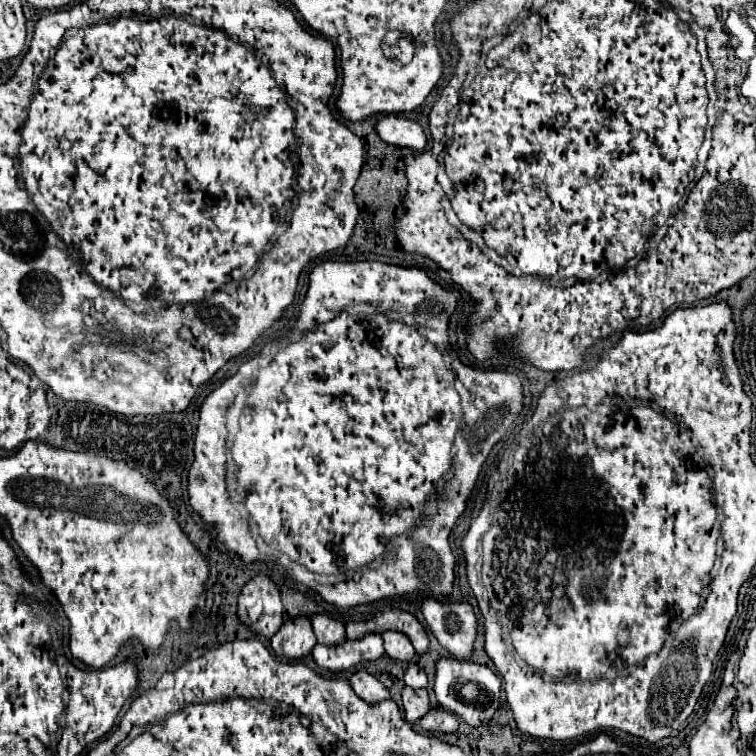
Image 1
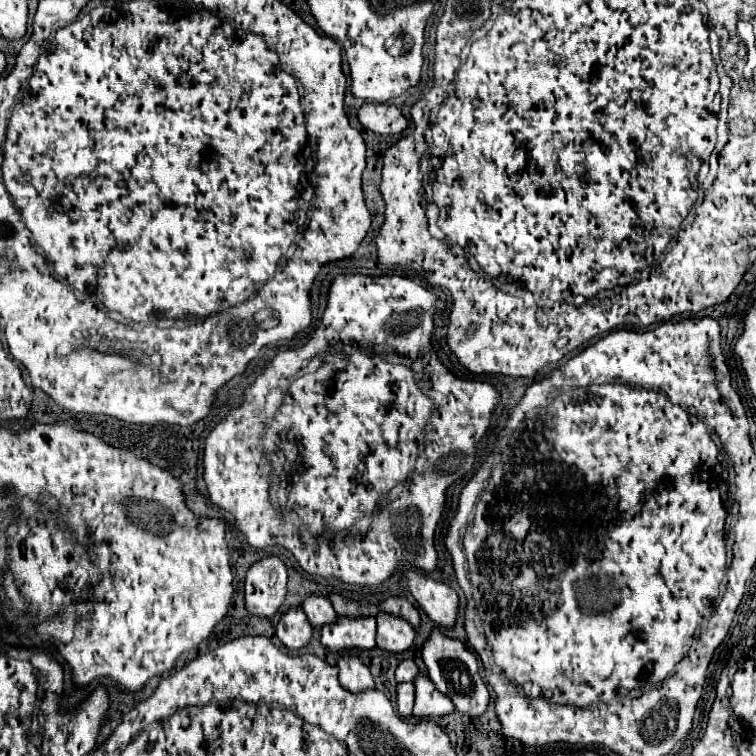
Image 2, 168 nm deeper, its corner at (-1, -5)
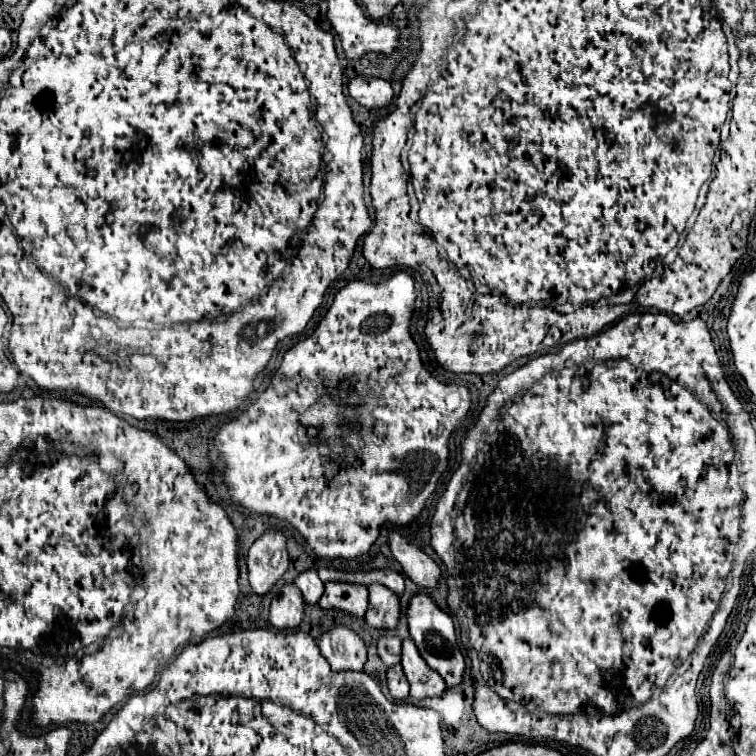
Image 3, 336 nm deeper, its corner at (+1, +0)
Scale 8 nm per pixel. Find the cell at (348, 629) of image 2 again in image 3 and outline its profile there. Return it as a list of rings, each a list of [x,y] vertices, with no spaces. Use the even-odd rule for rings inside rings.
[[[326,583],[326,591],[320,599],[322,609],[340,609],[352,617],[364,619],[368,611],[368,589],[348,583]]]

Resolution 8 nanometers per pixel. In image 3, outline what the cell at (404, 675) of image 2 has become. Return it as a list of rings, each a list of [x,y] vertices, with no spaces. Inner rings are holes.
[[[380,637],[378,639],[378,655],[386,667],[394,667],[400,663],[402,641],[398,637]]]

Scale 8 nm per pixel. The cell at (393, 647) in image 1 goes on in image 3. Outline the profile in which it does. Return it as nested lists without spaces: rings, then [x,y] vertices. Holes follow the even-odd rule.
[[[374,583],[368,587],[370,591],[370,603],[368,603],[368,613],[366,613],[366,623],[372,627],[372,629],[390,629],[394,631],[398,627],[398,621],[400,621],[400,601],[398,597]]]

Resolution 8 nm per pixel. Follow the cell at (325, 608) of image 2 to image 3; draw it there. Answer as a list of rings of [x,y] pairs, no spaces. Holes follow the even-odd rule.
[[[308,569],[302,575],[298,575],[294,579],[294,583],[302,591],[302,597],[304,597],[304,601],[308,605],[316,605],[320,601],[322,593],[324,593],[324,583],[320,581],[320,577],[318,577],[318,573],[314,569]]]

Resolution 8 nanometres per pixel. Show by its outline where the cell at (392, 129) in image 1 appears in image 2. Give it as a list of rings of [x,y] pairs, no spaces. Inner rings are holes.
[[[362,104],[358,118],[364,128],[378,134],[400,134],[408,128],[408,120],[394,104]]]

